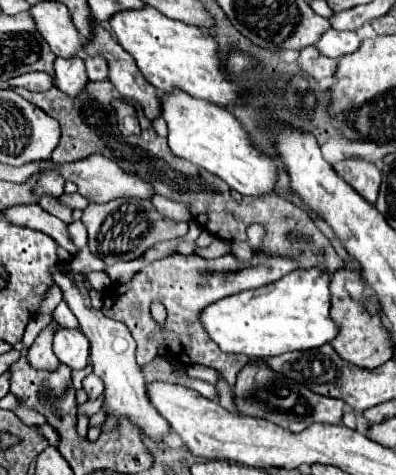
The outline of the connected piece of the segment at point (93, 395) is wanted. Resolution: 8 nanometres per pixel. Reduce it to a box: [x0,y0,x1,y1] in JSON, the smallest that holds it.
[83,373,105,401]

